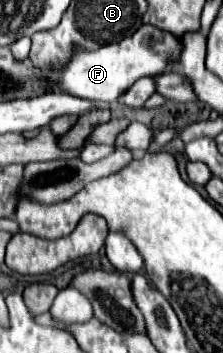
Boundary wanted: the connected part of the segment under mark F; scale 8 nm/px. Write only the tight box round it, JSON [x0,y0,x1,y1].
[55,25,181,105]

